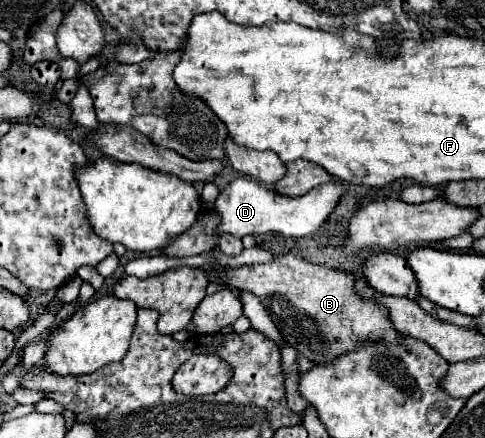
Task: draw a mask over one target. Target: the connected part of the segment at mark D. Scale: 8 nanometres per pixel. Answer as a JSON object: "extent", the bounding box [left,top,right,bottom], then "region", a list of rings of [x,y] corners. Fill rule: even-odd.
{"extent":[214,177,346,237],"region":[[[236,177],[232,185],[222,189],[214,205],[214,209],[222,217],[218,233],[232,233],[236,237],[244,237],[246,233],[248,235],[278,233],[286,237],[308,237],[314,231],[318,231],[320,225],[328,219],[328,215],[334,211],[340,197],[344,195],[344,191],[346,191],[344,183],[328,181],[316,189],[310,189],[306,195],[286,197],[270,187],[260,185],[250,177]]]}

